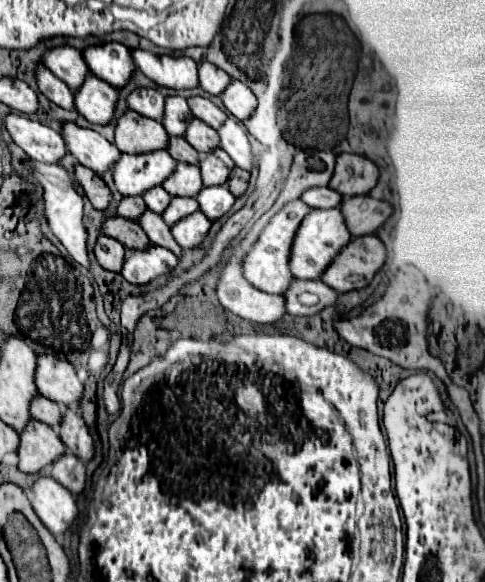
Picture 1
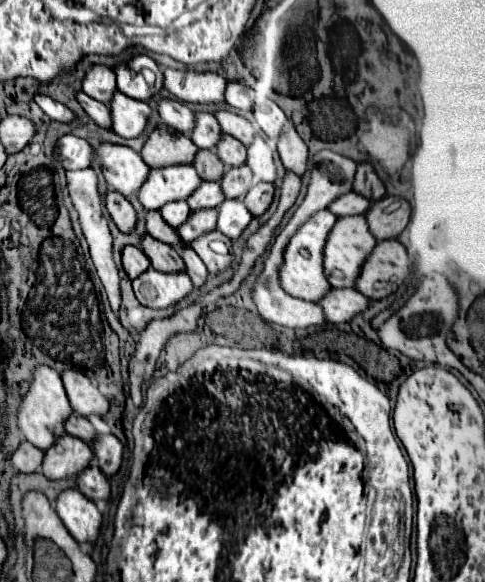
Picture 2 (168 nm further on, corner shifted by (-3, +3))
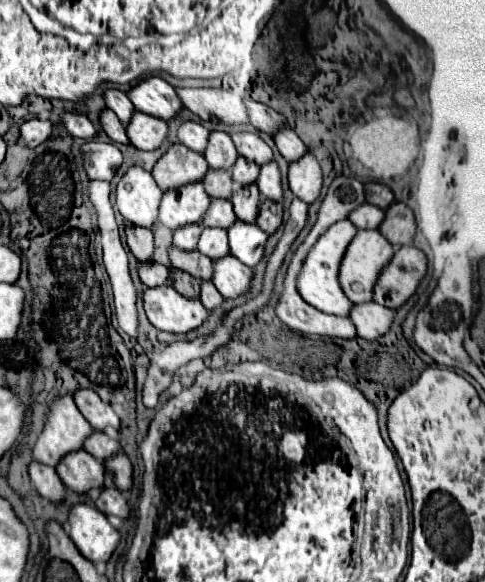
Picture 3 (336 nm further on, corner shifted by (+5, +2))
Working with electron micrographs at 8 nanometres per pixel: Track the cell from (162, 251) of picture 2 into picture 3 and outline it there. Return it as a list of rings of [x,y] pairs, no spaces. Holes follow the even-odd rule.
[[[173,270],[171,278],[173,278],[173,288],[179,294],[183,294],[187,298],[199,298],[199,280],[197,278],[193,278],[191,274],[187,274],[183,270]]]

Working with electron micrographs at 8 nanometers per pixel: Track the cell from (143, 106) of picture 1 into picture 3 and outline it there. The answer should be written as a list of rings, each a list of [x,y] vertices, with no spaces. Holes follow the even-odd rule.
[[[183,122],[179,126],[179,140],[189,150],[203,154],[203,150],[207,148],[207,138],[209,138],[209,130],[197,122]]]

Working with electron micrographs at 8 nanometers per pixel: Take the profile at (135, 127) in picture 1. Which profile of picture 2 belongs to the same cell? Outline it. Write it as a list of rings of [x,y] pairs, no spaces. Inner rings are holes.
[[[161,123],[161,129],[153,129],[143,143],[141,157],[149,167],[165,167],[175,163],[191,163],[197,147],[183,133],[175,133],[169,125]]]

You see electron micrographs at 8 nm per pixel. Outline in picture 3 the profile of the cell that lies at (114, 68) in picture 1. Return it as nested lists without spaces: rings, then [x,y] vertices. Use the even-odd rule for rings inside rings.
[[[157,76],[139,82],[127,96],[139,112],[147,112],[149,116],[161,118],[165,122],[177,118],[183,108],[175,88]]]

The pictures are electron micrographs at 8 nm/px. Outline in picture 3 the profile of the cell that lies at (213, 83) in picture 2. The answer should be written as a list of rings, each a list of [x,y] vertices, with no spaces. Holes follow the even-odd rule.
[[[181,88],[177,90],[185,108],[197,114],[201,120],[219,120],[229,126],[249,124],[247,106],[241,98],[219,88]]]

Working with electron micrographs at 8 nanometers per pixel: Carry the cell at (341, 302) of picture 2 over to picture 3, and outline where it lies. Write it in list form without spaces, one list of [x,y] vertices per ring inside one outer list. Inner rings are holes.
[[[377,302],[355,304],[349,318],[357,326],[357,332],[359,332],[361,338],[377,340],[379,336],[389,332],[389,328],[395,320],[395,310],[379,306]]]

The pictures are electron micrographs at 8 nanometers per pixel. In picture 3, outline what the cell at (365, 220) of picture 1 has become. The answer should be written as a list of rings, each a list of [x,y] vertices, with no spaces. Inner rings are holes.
[[[391,204],[387,208],[387,222],[381,224],[379,232],[395,246],[409,246],[415,238],[415,230],[417,230],[417,224],[415,224],[415,214],[409,206],[405,204]]]

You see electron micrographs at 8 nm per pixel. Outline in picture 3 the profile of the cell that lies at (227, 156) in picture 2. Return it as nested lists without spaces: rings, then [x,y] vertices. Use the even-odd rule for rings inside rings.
[[[239,156],[233,166],[233,180],[241,186],[249,186],[249,184],[255,184],[257,178],[259,178],[259,166],[255,162]]]

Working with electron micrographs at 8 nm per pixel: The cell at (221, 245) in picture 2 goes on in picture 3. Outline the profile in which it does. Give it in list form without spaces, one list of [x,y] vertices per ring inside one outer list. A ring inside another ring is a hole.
[[[235,256],[215,260],[213,284],[225,298],[239,298],[251,290],[251,268],[239,262]]]

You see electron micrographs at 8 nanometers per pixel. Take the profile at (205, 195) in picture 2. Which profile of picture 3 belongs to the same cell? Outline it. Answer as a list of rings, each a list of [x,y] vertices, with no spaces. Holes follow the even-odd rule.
[[[213,198],[211,200],[211,210],[207,212],[205,216],[205,226],[215,226],[215,228],[223,228],[227,230],[229,222],[237,220],[235,212],[231,210],[231,202],[229,200],[219,200],[219,198]]]

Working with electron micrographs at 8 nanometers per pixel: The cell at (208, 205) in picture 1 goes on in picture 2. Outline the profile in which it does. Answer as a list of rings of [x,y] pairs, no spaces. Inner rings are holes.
[[[225,199],[219,207],[219,217],[217,217],[217,229],[235,239],[239,237],[239,233],[247,227],[247,223],[251,221],[251,213],[247,211],[247,207],[243,205],[241,199]]]

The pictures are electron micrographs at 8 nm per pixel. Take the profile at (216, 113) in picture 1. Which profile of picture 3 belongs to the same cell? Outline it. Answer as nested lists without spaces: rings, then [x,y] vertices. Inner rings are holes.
[[[239,132],[239,134],[233,134],[231,136],[239,154],[245,156],[245,158],[251,158],[255,164],[263,164],[263,162],[273,162],[273,152],[271,148],[257,136],[257,134],[251,134],[251,132]]]

